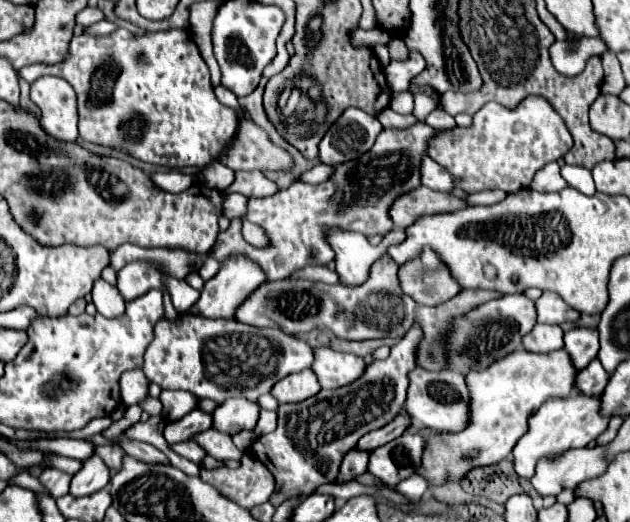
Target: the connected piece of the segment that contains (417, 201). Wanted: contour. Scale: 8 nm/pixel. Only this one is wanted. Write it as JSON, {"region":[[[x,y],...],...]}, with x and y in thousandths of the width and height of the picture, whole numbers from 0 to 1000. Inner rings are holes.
{"region":[[[665,358],[633,377],[633,385],[627,385],[627,393],[621,397],[621,416],[624,416],[627,435],[643,439],[675,412],[722,408],[738,397],[744,397],[744,389],[735,381],[725,381],[716,370],[690,370],[678,358]]]}

